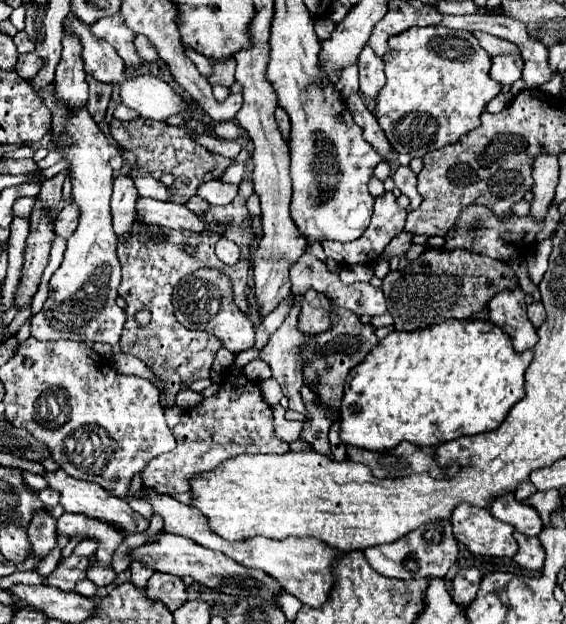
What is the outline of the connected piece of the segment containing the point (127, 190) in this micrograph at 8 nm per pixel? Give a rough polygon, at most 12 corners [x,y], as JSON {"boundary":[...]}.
{"boundary":[[130,175],[114,179],[112,223],[118,237],[136,221],[138,189]]}

